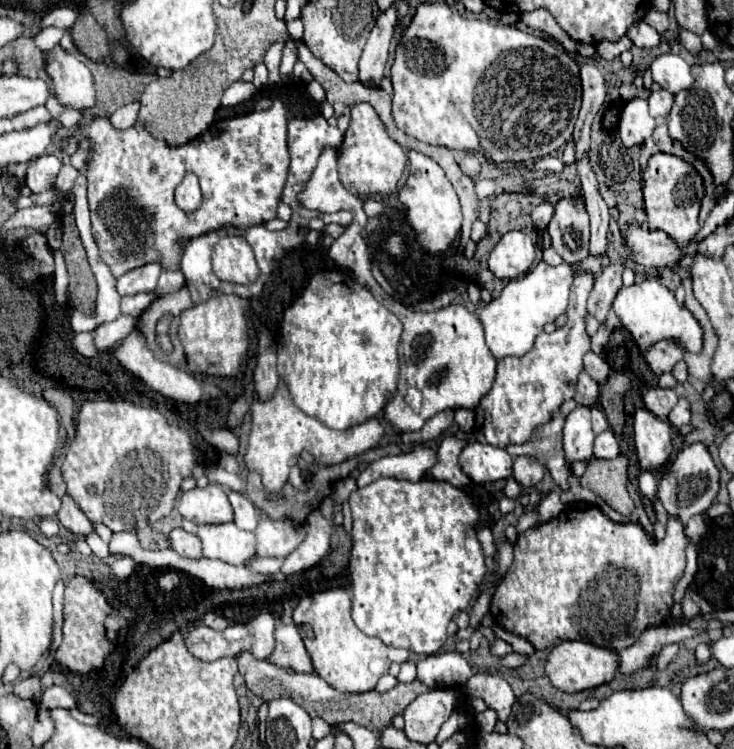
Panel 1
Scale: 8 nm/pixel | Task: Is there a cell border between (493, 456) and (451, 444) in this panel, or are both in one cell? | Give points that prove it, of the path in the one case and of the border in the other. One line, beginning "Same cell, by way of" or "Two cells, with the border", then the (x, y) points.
Two cells, with the border (469, 443), (460, 453), (459, 464), (462, 471), (471, 479), (471, 482)

